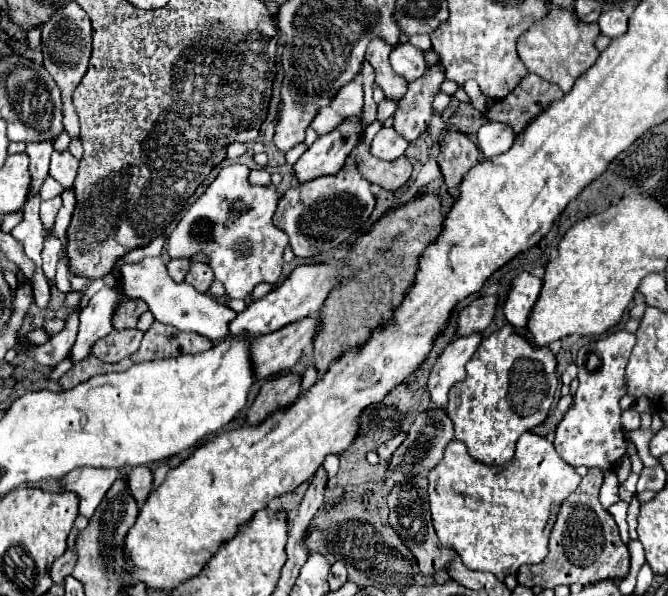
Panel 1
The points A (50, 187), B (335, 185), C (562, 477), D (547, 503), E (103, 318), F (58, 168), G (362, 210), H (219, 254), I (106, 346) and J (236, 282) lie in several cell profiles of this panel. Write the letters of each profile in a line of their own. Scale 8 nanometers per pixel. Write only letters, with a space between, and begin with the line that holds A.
A
B G
C D
E
F
H J
I

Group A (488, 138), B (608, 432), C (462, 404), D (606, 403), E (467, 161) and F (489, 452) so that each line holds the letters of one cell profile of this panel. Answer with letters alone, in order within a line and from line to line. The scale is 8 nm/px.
A
B D
C F
E

